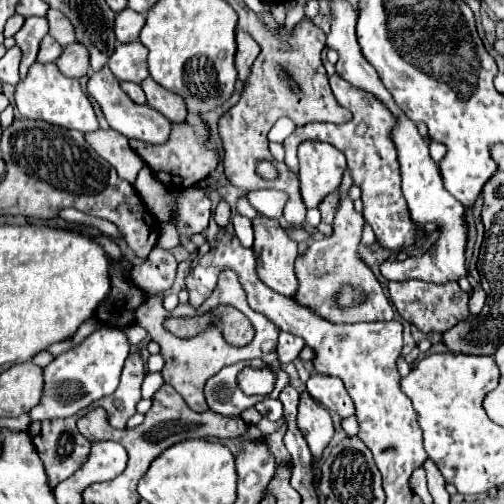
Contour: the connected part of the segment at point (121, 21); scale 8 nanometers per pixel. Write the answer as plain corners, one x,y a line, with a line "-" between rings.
125,8
115,18
115,36
119,42
137,42
145,18
131,8

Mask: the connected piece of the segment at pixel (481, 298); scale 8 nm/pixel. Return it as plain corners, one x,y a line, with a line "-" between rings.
475,286
473,294
471,294
471,300
469,300
469,312
479,314
483,304
485,304
485,290
481,286

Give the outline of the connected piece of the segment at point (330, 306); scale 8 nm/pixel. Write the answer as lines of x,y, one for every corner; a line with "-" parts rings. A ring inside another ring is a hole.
349,168
343,174
343,180
339,188
335,190
341,194
341,202
337,204
335,210
335,220
333,220
333,234
325,236
319,242
313,242
299,258
295,260
295,274
299,280
299,290
297,290
296,301
314,310
323,318
335,323
356,323
375,322
375,320
393,320
393,304
387,300
383,294
381,284
373,276
373,272
357,258
357,244
361,240
361,230
363,230
363,214
359,214
353,208
353,200
349,198
349,188
353,186
353,178
349,174
-
343,284
351,284
361,288
367,294
367,300
359,306
353,308
341,308
336,304
336,297

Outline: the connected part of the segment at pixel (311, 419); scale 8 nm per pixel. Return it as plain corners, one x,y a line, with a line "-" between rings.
303,392
299,398
299,414
297,414
297,424
311,448
313,454
313,462
319,460
319,456
323,454
325,446
329,444
331,436
333,436
333,422
329,412
317,404
309,392

